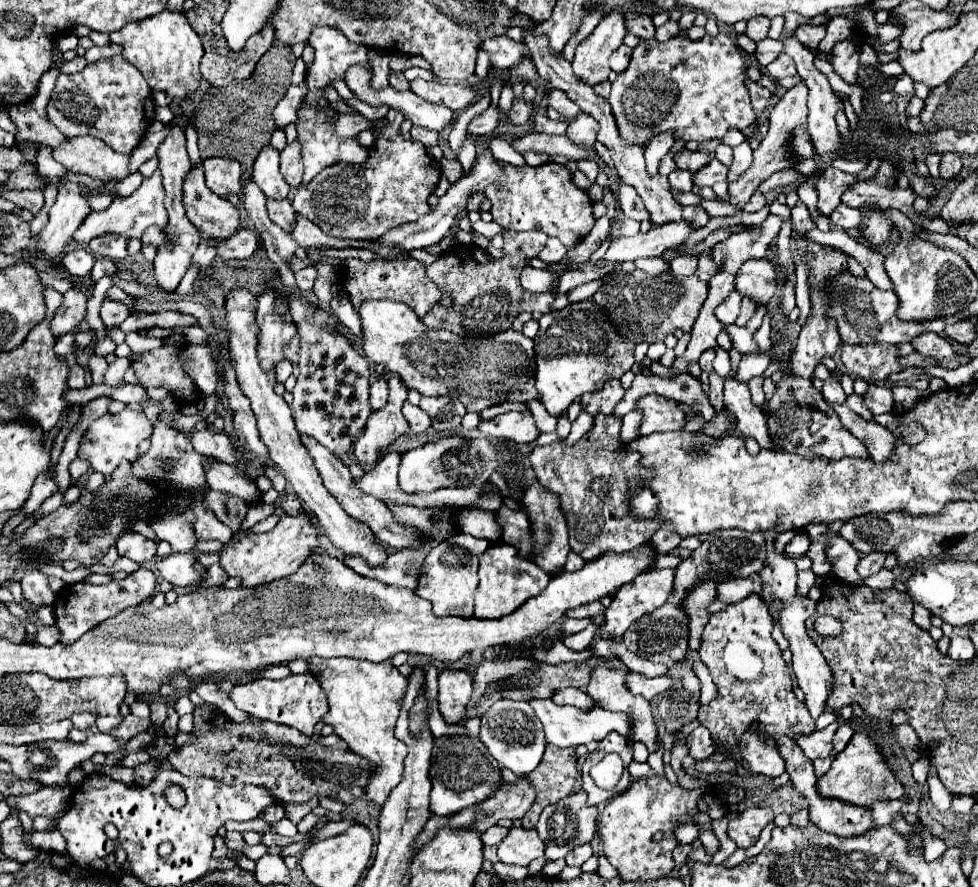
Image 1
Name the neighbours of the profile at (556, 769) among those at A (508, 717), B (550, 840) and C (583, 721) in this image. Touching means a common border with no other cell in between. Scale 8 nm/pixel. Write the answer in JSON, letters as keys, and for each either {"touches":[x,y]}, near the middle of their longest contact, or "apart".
{"A":{"touches":[540,761]},"B":{"touches":[551,804]},"C":{"touches":[560,747]}}

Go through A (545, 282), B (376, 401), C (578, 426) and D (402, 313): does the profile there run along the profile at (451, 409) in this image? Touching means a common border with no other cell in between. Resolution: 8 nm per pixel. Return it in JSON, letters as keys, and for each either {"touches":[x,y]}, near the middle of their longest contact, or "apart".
{"A":"apart","B":"apart","C":"apart","D":{"touches":[450,396]}}

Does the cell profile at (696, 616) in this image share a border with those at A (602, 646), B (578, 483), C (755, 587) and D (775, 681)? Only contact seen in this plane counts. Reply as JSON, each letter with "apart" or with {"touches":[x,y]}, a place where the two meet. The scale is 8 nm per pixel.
{"A":"apart","B":"apart","C":{"touches":[716,591]},"D":{"touches":[702,632]}}

